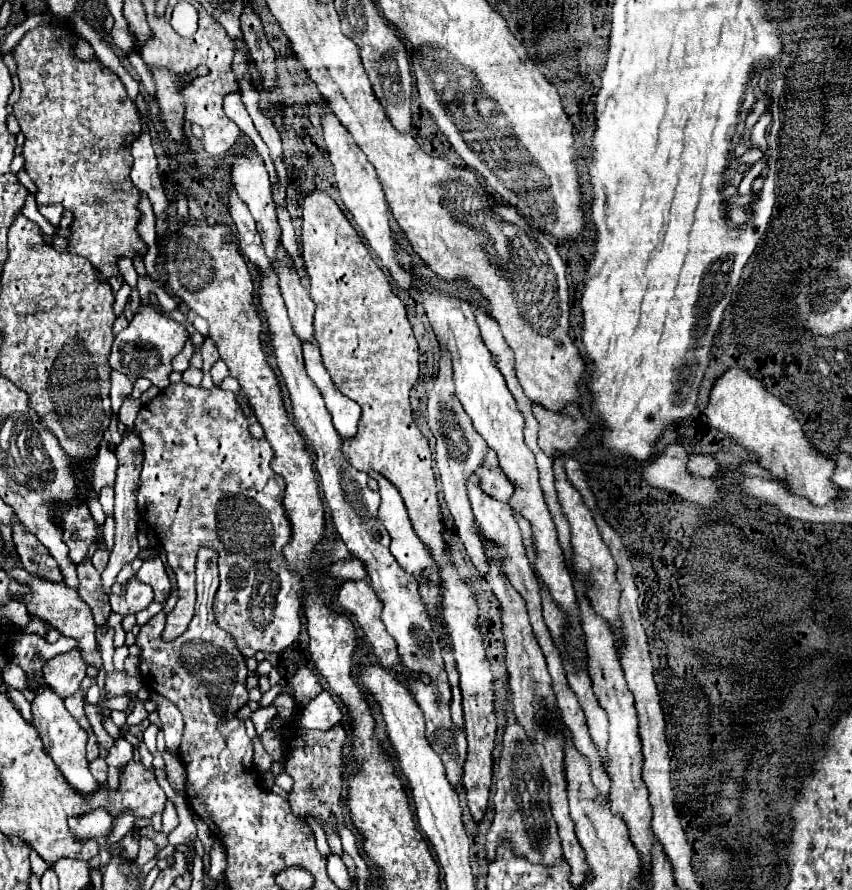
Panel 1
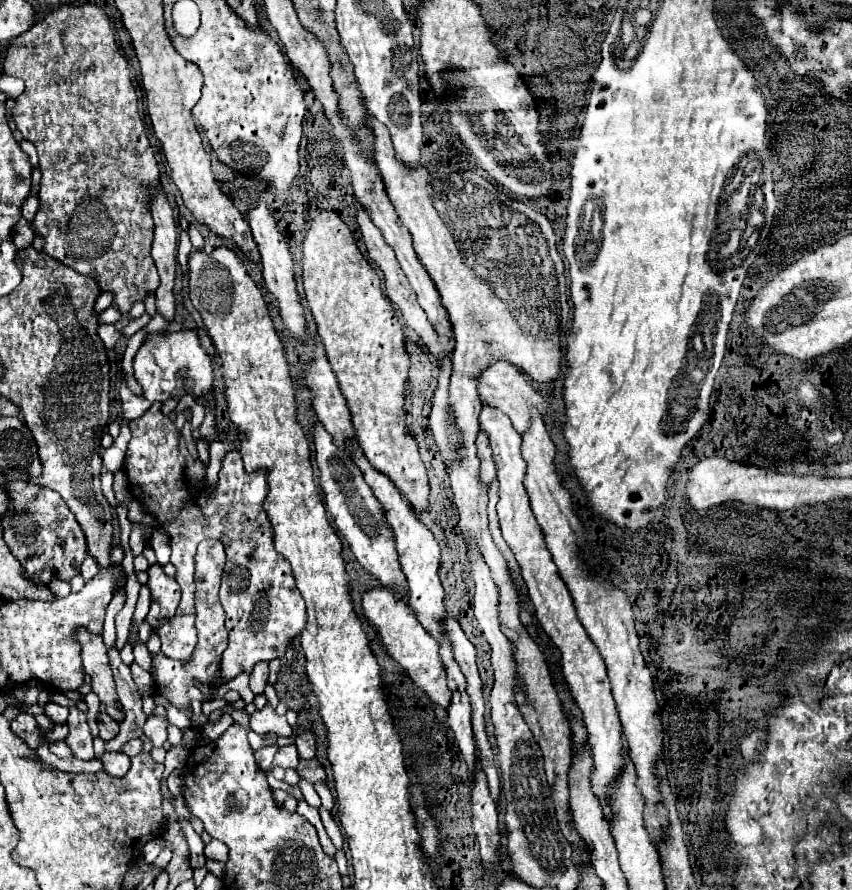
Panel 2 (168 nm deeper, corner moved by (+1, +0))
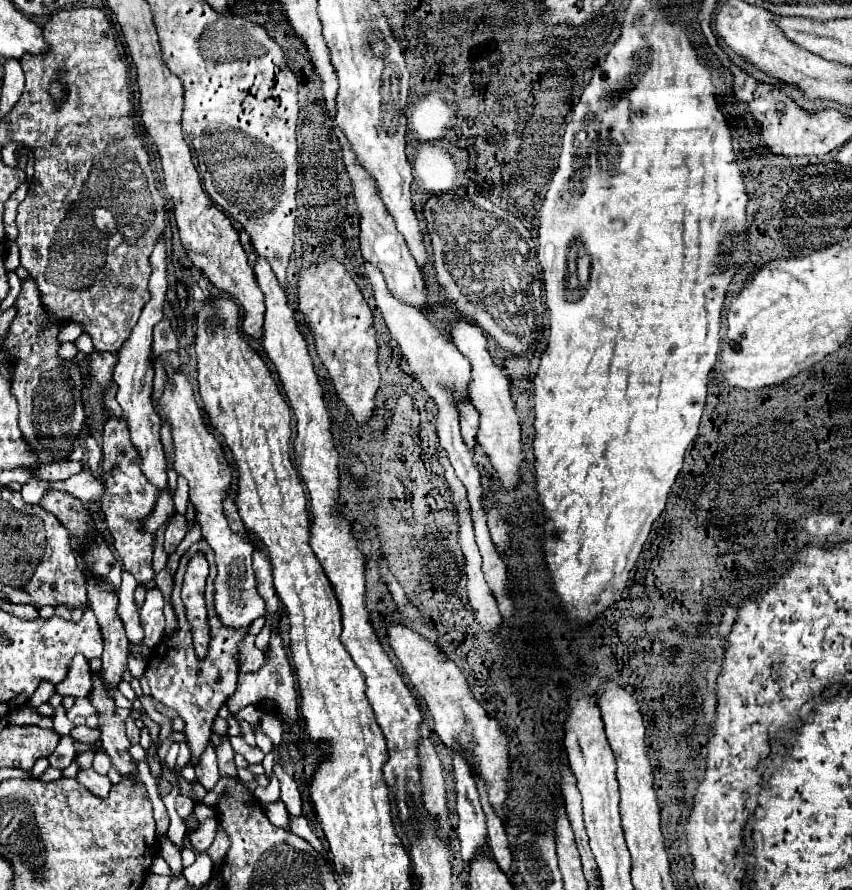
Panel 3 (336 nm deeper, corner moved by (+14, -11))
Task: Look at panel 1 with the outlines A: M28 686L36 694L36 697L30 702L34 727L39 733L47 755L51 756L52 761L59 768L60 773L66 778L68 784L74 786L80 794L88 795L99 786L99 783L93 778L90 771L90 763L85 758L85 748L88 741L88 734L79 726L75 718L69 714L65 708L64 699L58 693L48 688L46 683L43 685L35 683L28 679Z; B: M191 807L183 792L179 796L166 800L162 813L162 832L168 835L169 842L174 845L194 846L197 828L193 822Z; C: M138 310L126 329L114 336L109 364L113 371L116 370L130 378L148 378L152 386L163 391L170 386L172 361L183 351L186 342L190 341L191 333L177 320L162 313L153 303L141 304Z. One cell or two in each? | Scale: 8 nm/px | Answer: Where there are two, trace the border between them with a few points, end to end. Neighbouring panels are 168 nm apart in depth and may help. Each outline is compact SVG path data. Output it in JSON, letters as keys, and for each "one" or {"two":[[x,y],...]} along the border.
{"A":"one","B":{"two":[[173,801],[179,821],[168,835]]},"C":"one"}

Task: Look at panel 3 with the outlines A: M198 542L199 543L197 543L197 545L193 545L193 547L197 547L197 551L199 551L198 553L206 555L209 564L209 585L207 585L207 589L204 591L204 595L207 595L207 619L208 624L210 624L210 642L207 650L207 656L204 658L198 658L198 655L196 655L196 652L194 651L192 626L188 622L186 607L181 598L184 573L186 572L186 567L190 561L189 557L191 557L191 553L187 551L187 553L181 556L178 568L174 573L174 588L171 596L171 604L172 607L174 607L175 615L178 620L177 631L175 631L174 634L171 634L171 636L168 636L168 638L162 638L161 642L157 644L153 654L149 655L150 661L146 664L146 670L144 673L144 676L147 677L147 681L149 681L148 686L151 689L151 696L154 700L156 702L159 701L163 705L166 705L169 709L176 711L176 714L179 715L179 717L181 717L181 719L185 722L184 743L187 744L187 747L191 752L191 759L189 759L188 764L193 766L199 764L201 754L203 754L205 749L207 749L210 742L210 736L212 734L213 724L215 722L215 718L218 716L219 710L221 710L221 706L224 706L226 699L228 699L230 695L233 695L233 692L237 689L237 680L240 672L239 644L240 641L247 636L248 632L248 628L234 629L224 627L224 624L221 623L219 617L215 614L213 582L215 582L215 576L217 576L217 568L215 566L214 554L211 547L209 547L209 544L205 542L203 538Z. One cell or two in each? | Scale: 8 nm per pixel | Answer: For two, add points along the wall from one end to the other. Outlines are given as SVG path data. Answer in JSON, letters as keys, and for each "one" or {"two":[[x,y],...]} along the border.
{"A":"one"}

